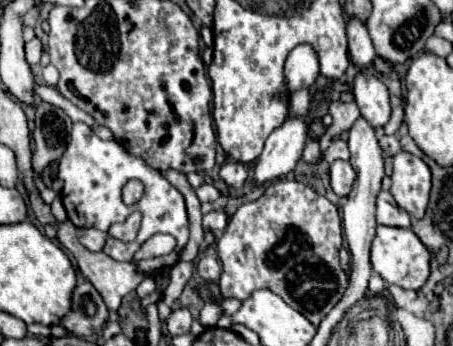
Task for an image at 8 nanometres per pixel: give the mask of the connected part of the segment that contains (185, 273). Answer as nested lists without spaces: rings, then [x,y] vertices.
[[[180,260],[172,270],[170,270],[170,284],[168,288],[162,292],[160,300],[158,300],[158,310],[160,310],[160,324],[164,326],[166,318],[170,316],[170,308],[172,308],[172,302],[178,300],[182,288],[186,286],[186,282],[190,280],[192,276],[192,270],[194,270],[194,262],[184,262]]]

